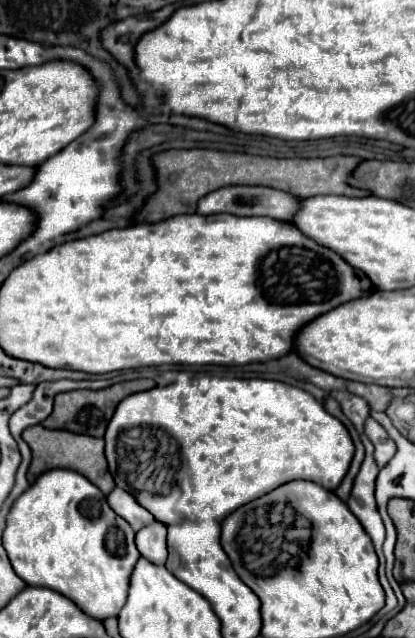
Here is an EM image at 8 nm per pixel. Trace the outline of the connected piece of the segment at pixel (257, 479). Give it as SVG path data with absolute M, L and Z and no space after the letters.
M210 375L128 395L116 407L104 441L116 487L134 495L164 525L178 519L222 521L236 507L294 479L314 481L334 491L348 473L354 457L354 443L344 423L330 415L310 393L280 381Z

